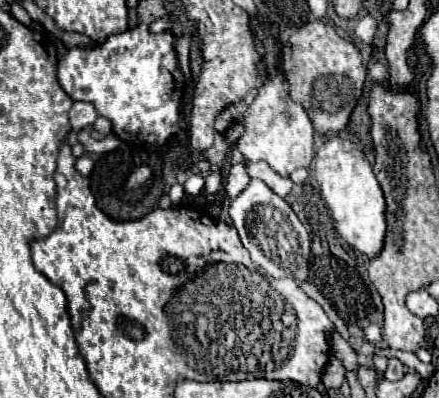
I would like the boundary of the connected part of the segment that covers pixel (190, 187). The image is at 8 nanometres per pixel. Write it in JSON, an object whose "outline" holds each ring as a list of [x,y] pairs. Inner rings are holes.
{"outline":[[[193,173],[183,183],[183,189],[187,195],[199,195],[204,190],[205,180],[200,174]],[[201,185],[201,187],[199,187]]]}

